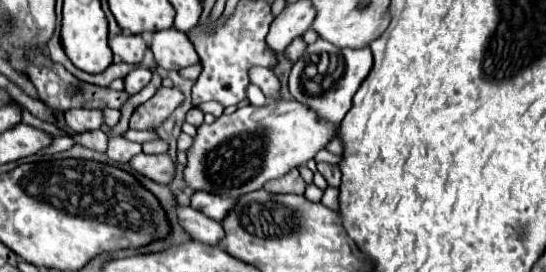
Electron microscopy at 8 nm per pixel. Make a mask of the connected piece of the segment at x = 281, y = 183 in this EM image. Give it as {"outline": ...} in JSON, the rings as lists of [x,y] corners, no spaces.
{"outline":[[[292,169],[286,175],[282,175],[278,179],[272,179],[270,183],[266,183],[264,189],[270,191],[270,193],[304,193],[306,183],[300,177],[298,169]]]}

